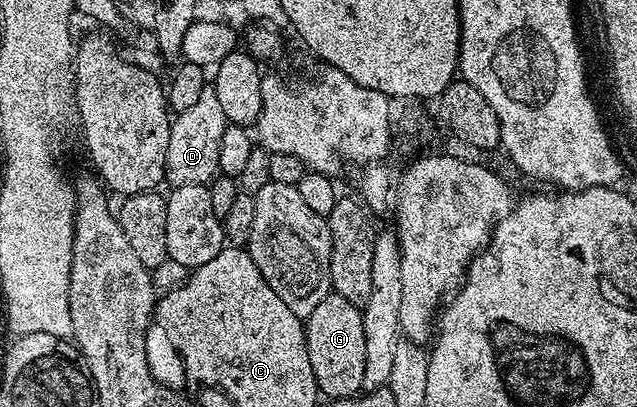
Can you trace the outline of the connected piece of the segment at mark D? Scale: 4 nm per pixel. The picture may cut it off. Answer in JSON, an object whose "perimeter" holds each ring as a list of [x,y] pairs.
{"perimeter":[[[205,87],[197,98],[197,103],[189,111],[175,113],[169,131],[169,147],[165,151],[167,171],[166,180],[172,186],[207,185],[215,180],[219,173],[219,156],[221,155],[221,135],[229,124],[221,103],[217,100],[214,87]]]}

